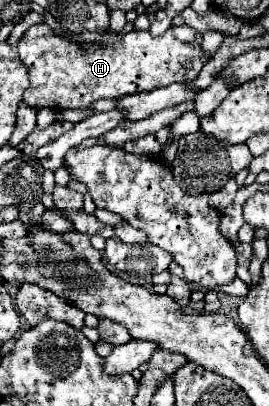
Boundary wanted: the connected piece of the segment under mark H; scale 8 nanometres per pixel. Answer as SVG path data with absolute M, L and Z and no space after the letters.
M47 23L29 27L29 31L19 41L19 55L21 55L23 63L27 65L27 71L31 77L31 83L23 93L23 101L35 109L49 107L55 111L83 109L97 99L117 99L123 95L153 91L157 87L165 87L171 83L187 83L187 81L197 79L203 65L211 59L211 55L207 55L201 49L201 45L177 41L171 29L159 37L151 37L149 31L133 30L131 33L123 35L123 39L119 39L113 45L97 45L97 43L75 43L75 41L57 37L49 29Z

